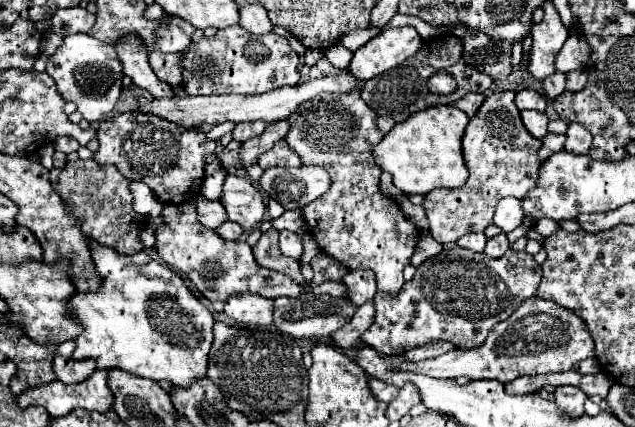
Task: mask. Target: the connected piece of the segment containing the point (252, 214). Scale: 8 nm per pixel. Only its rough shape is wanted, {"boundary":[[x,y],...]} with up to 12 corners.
{"boundary":[[226,175],[220,203],[228,219],[254,229],[266,207],[258,189]]}

